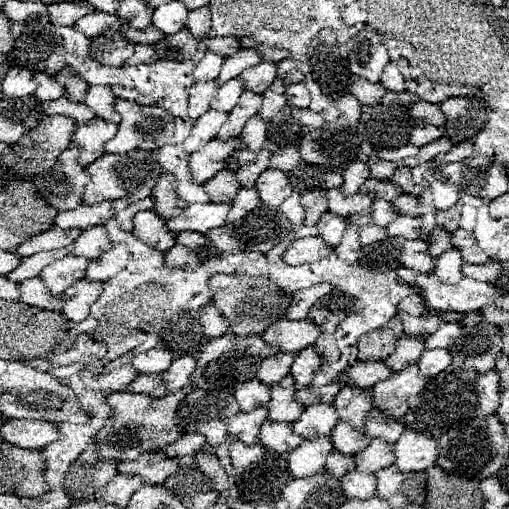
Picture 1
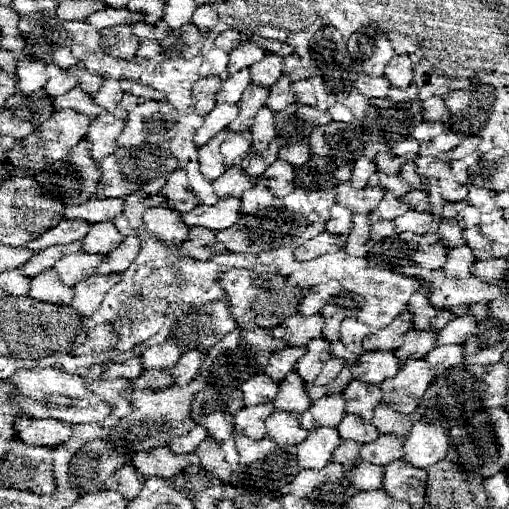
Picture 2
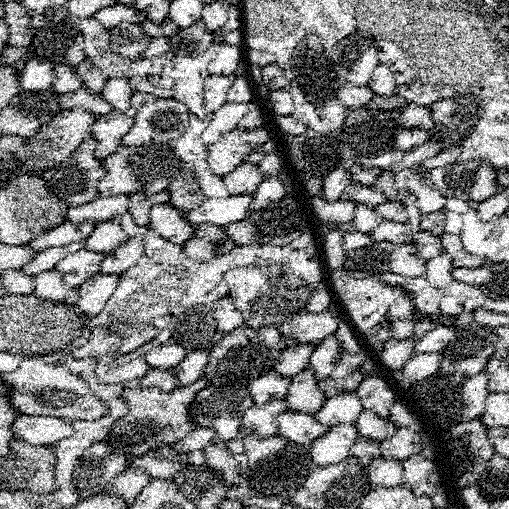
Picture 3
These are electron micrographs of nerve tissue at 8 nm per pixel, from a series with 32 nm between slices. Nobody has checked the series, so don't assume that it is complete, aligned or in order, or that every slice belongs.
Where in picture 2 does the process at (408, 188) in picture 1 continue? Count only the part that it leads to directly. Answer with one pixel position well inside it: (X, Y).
(409, 173)

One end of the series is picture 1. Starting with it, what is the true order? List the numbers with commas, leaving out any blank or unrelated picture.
1, 3, 2

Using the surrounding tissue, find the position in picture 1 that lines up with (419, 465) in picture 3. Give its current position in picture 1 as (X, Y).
(395, 475)

